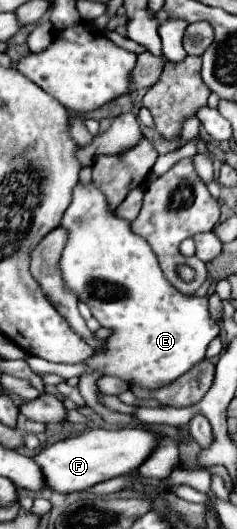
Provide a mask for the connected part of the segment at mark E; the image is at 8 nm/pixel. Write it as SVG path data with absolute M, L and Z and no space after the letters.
M92 180L86 182L86 184L84 184L84 182L78 182L78 184L74 186L72 202L70 202L70 206L66 208L66 212L64 212L64 216L62 216L62 220L60 220L60 226L66 228L66 232L68 232L66 248L62 250L62 256L60 256L60 272L62 272L62 280L64 280L64 284L66 284L66 290L68 290L68 292L74 292L76 298L78 298L80 302L84 302L84 304L98 304L98 306L90 306L90 308L92 308L92 314L98 318L100 326L112 328L112 330L114 330L114 336L110 336L108 340L105 340L104 348L102 348L102 350L95 351L94 356L92 356L90 360L81 364L56 365L39 357L30 355L26 361L33 372L36 372L37 374L53 373L61 376L64 380L67 380L72 377L80 377L86 372L97 371L106 374L106 376L118 376L118 378L122 378L122 380L126 380L126 382L134 382L134 384L140 384L140 386L144 386L144 388L158 388L158 386L168 384L170 380L176 380L178 376L182 376L184 372L188 372L196 362L200 362L200 360L204 358L210 340L216 338L218 332L220 332L218 324L216 324L214 320L210 320L210 314L208 314L208 298L200 298L200 296L184 296L184 294L180 294L174 286L170 286L170 282L164 278L164 274L162 274L162 270L160 270L160 266L158 266L158 260L156 260L152 248L146 244L146 240L142 240L140 236L136 236L136 234L132 232L128 220L118 218L118 216L110 210L110 204L106 204L106 196L102 196L102 192L98 192L98 186L94 186Z

